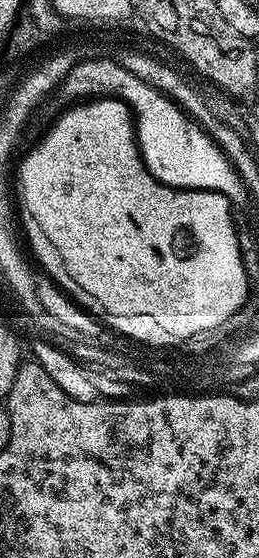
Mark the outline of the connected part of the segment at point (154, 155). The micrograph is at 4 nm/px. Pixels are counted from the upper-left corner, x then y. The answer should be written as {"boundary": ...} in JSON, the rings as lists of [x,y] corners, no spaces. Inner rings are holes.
{"boundary":[[[125,70],[119,90],[97,90],[97,93],[127,96],[135,108],[139,108],[139,136],[143,136],[143,152],[147,152],[147,168],[155,168],[155,176],[171,180],[171,184],[203,184],[203,188],[236,190],[237,180],[227,180],[223,172],[230,171],[230,161],[214,139],[192,117],[188,116],[174,100],[150,88],[141,78]],[[125,90],[125,92],[123,92]]]}

